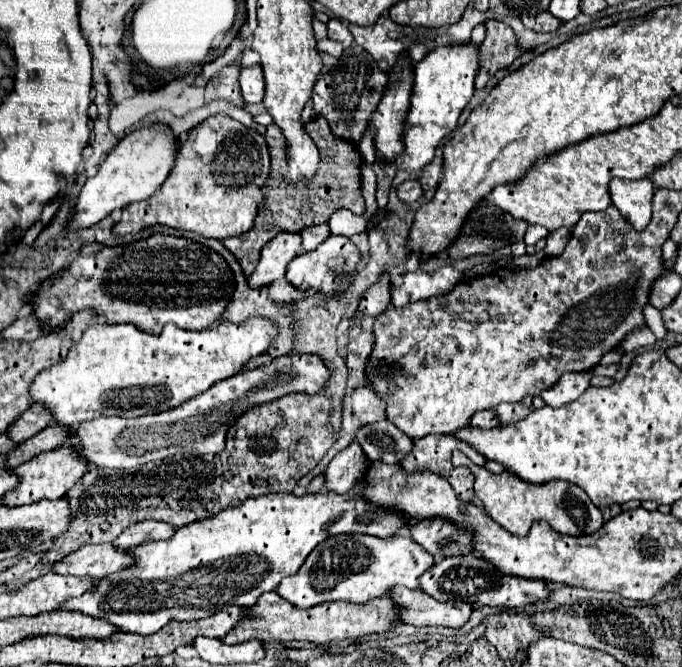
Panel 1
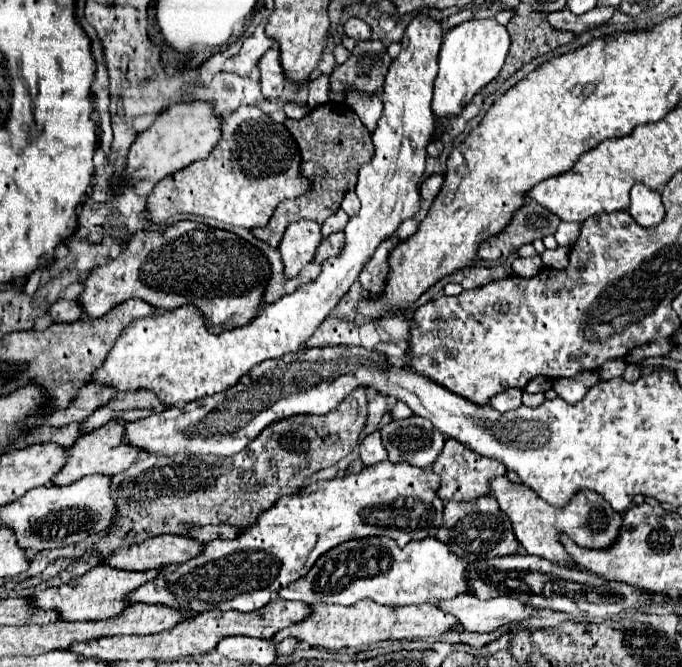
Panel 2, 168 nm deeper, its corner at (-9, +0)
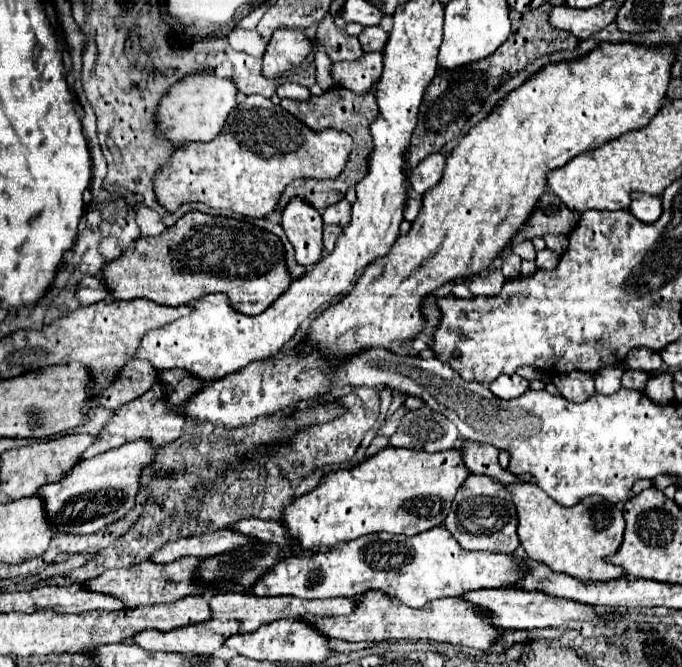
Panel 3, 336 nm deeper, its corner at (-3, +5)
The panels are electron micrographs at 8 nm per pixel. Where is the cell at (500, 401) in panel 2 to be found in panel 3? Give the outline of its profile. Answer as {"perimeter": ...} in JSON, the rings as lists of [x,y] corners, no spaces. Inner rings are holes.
{"perimeter":[[[501,375],[489,385],[489,391],[493,391],[493,395],[499,399],[515,399],[523,395],[527,389],[529,381],[521,379],[519,375]]]}

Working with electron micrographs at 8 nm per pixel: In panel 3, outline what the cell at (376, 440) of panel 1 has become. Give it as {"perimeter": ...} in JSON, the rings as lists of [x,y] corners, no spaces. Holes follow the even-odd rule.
{"perimeter":[[[425,405],[417,411],[407,411],[401,417],[397,431],[389,437],[389,445],[437,453],[453,449],[457,439],[459,433],[455,425]]]}

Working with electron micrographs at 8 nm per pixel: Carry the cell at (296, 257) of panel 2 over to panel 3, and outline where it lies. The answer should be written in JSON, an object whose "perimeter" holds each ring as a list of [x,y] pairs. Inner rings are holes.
{"perimeter":[[[293,199],[281,213],[281,227],[295,249],[295,261],[311,267],[323,255],[321,213],[303,199]]]}

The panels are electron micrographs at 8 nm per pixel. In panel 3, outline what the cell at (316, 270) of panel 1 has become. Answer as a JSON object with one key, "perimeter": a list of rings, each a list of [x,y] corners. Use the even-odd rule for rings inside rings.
{"perimeter":[[[325,225],[325,227],[323,227],[323,245],[325,245],[325,253],[329,253],[329,251],[333,249],[335,239],[339,237],[339,233],[341,233],[341,227],[337,227],[337,225]]]}

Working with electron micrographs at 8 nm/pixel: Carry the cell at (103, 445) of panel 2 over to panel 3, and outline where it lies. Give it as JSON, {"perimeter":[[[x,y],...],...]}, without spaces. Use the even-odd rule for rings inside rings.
{"perimeter":[[[155,385],[151,387],[147,393],[143,393],[141,397],[133,399],[131,403],[121,405],[119,409],[113,411],[111,419],[107,421],[105,429],[97,435],[97,439],[93,441],[93,445],[81,455],[81,459],[89,459],[95,455],[101,455],[105,451],[117,449],[125,443],[133,443],[133,441],[149,441],[153,447],[161,447],[171,443],[173,439],[177,439],[181,435],[181,429],[185,425],[185,419],[173,413],[175,407],[167,407],[163,403],[163,385]]]}

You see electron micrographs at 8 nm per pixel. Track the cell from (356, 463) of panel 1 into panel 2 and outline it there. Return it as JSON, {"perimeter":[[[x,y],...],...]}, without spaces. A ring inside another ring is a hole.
{"perimeter":[[[379,430],[369,434],[361,444],[359,444],[359,454],[361,454],[361,460],[365,466],[373,466],[381,460],[387,460],[387,450],[383,448],[381,444],[381,434]]]}

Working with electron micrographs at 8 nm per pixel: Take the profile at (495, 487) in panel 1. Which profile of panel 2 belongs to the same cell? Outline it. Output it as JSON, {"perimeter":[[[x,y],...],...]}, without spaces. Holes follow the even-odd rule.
{"perimeter":[[[499,476],[491,480],[491,496],[499,502],[499,508],[511,518],[515,536],[521,542],[521,546],[527,550],[527,554],[543,556],[557,566],[579,568],[571,560],[571,556],[565,552],[563,544],[559,542],[561,534],[571,536],[571,540],[577,546],[599,550],[599,548],[611,548],[621,530],[621,514],[615,512],[605,498],[601,498],[599,494],[591,490],[581,490],[579,494],[575,494],[575,498],[567,506],[555,508],[543,502],[543,498],[539,498],[529,486],[515,484],[509,478]]]}

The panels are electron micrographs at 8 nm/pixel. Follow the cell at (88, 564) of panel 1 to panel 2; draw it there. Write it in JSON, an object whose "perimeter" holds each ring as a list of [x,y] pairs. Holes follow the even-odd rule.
{"perimeter":[[[155,536],[139,546],[123,548],[113,552],[105,560],[105,564],[111,564],[121,570],[151,570],[161,568],[169,564],[181,564],[189,558],[195,558],[203,552],[203,542],[193,540],[189,536]]]}

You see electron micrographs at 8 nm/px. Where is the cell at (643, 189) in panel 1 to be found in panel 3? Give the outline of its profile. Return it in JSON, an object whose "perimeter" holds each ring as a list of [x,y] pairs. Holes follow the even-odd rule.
{"perimeter":[[[633,191],[629,211],[643,223],[653,223],[661,217],[661,199],[641,191]]]}

